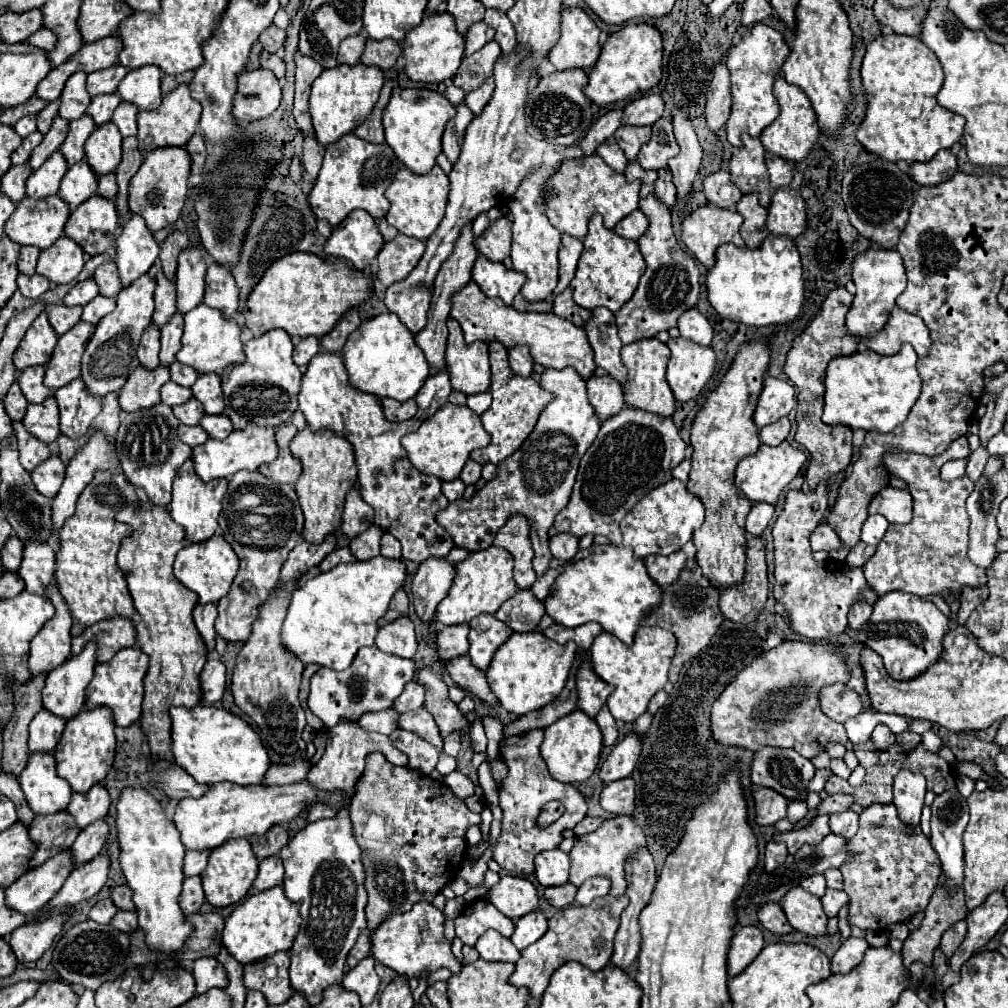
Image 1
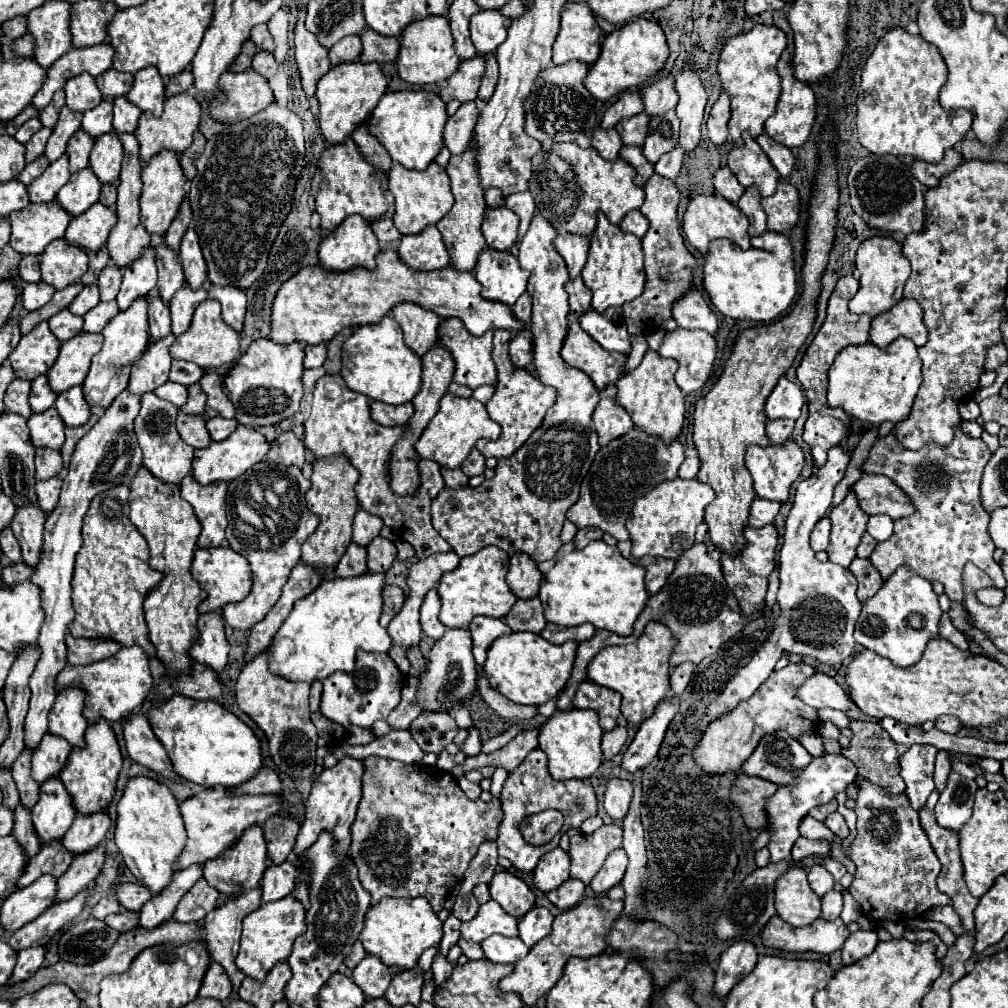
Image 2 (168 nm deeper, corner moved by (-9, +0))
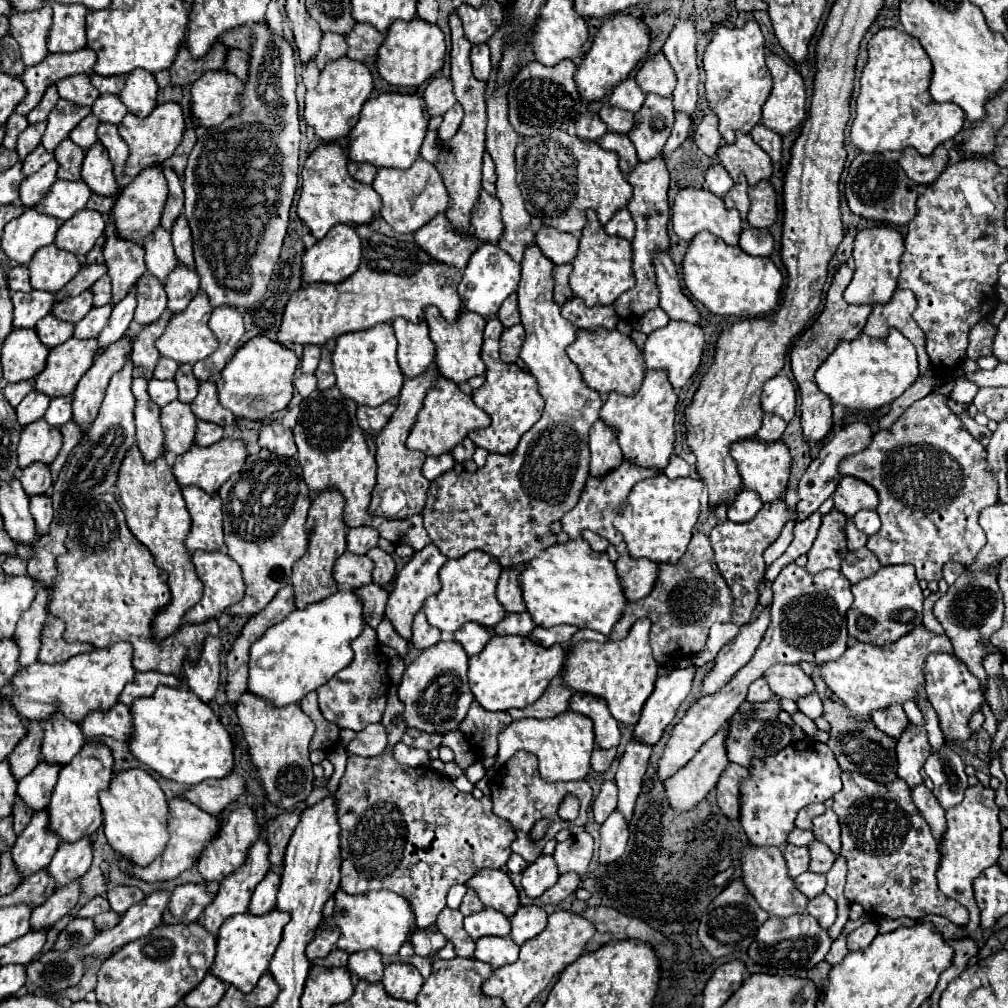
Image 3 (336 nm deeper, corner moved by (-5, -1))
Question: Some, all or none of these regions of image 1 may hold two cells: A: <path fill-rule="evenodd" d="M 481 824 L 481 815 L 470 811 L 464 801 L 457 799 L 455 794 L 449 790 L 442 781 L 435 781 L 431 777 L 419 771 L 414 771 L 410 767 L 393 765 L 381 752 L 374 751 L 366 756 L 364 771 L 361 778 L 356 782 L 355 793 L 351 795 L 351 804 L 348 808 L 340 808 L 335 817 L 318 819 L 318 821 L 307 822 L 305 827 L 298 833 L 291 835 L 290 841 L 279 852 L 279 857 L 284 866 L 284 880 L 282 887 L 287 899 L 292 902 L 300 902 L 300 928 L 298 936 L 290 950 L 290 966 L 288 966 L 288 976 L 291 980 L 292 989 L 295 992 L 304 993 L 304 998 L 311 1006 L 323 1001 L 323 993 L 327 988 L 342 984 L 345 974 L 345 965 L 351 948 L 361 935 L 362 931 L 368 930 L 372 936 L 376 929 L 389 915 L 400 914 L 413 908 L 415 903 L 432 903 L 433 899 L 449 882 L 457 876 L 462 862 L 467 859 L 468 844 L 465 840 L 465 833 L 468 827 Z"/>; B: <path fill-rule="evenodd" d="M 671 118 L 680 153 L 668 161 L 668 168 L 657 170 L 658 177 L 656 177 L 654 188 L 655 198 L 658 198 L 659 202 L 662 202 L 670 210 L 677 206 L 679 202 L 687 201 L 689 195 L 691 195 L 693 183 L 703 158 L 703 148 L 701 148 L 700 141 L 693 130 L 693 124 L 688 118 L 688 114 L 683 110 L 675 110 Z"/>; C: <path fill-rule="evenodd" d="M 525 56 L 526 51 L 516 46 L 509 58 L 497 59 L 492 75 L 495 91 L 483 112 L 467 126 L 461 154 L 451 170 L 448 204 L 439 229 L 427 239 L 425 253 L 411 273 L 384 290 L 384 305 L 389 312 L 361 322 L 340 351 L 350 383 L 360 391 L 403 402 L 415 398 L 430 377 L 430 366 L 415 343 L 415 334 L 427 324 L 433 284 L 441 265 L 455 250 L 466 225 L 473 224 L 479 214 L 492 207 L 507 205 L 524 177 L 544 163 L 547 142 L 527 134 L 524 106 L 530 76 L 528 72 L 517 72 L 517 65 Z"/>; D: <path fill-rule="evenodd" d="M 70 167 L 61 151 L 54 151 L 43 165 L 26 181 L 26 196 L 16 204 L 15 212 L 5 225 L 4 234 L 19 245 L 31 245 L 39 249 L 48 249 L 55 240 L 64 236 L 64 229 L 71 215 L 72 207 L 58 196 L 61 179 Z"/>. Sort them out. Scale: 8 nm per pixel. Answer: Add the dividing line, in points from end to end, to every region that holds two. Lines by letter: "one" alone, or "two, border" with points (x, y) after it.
A: two, border (348, 808), (354, 838), (363, 851), (366, 929)
B: two, border (668, 167), (675, 187), (675, 195), (679, 201)
C: two, border (389, 312), (392, 312), (414, 334)
D: two, border (57, 194), (40, 197), (26, 196)

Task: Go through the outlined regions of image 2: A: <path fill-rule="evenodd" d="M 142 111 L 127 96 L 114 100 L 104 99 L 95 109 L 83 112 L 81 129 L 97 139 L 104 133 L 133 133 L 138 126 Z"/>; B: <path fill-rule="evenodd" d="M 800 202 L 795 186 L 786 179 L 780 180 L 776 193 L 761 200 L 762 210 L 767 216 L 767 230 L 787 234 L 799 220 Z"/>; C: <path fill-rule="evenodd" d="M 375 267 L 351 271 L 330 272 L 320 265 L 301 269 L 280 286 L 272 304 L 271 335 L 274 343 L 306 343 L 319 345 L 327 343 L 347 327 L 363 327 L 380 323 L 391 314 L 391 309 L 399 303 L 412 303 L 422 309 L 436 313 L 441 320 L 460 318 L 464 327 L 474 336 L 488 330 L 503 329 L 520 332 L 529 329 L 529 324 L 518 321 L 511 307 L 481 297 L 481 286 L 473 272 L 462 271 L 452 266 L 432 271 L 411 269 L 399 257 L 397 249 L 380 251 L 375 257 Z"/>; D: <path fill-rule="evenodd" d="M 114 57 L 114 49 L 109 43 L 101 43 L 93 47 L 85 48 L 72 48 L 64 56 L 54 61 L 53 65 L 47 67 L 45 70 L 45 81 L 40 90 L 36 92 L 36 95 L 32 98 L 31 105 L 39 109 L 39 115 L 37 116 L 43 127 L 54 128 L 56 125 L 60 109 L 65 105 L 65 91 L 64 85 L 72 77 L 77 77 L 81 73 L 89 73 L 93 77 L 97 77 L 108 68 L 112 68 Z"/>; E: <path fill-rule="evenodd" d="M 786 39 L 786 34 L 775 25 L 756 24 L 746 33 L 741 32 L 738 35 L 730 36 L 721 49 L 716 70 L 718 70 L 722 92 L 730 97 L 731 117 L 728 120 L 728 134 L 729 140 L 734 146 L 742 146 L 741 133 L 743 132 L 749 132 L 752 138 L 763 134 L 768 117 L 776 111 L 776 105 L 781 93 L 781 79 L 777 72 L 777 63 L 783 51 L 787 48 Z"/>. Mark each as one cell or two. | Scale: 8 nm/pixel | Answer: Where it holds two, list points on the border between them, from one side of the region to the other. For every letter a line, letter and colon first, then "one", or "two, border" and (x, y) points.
A: two, border (112, 101), (112, 116), (113, 130)
B: one
C: one
D: two, border (62, 89), (60, 88), (48, 103), (39, 110)
E: one

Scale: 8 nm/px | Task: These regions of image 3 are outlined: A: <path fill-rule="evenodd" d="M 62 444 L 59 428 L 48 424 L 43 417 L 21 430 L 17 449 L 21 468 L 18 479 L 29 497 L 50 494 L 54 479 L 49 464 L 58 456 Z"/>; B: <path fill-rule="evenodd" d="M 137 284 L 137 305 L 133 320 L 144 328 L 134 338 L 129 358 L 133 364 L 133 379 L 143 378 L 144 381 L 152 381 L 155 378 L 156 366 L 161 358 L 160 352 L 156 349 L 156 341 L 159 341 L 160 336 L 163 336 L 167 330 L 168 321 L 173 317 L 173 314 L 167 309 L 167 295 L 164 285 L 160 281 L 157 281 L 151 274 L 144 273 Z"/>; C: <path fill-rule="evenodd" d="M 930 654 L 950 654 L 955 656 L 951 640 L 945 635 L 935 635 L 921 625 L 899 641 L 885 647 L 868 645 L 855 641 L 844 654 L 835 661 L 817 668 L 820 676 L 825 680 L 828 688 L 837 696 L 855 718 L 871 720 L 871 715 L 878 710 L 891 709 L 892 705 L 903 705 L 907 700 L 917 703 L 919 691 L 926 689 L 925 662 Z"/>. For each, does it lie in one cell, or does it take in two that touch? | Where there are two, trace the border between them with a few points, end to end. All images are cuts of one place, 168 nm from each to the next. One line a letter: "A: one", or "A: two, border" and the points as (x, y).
A: two, border (48, 464), (43, 461), (32, 461), (21, 469)
B: two, border (166, 308), (158, 320), (144, 327)
C: one

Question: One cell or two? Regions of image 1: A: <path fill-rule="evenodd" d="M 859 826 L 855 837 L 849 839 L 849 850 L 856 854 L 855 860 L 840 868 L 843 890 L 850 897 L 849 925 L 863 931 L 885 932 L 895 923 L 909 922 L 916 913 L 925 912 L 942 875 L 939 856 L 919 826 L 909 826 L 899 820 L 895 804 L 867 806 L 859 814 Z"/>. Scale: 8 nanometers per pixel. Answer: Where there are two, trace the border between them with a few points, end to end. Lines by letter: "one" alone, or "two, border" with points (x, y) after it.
A: one

